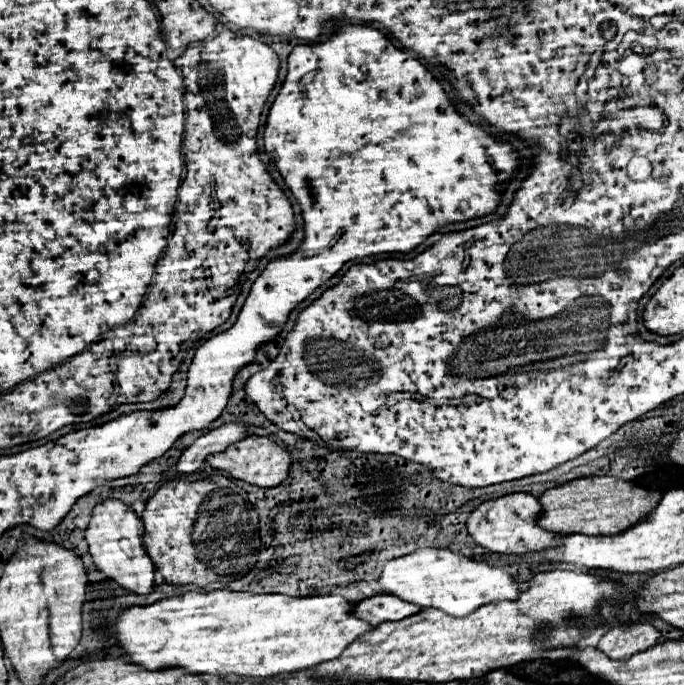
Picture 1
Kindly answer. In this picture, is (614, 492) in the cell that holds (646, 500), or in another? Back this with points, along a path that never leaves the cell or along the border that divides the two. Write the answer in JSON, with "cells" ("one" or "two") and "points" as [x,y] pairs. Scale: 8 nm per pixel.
{"cells":"one","points":[[632,494]]}

